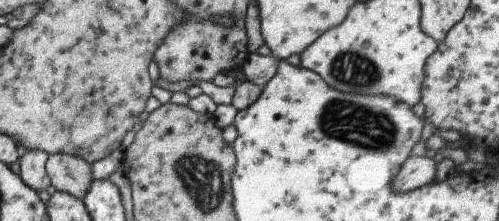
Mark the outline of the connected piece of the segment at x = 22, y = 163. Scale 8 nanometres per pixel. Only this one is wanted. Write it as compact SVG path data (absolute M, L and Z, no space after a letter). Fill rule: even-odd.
M26 149L18 158L19 177L37 194L44 191L49 185L49 179L45 172L45 161L48 155L38 149Z

